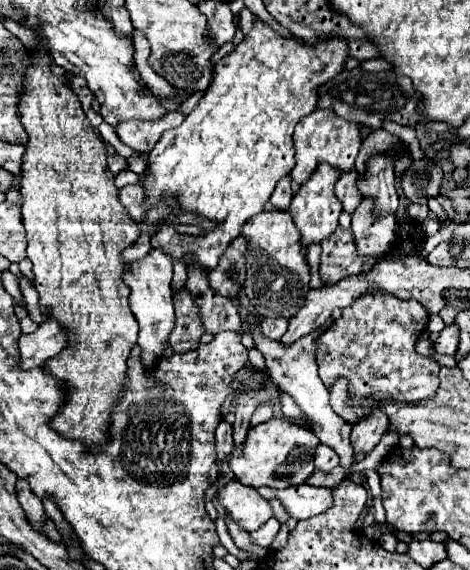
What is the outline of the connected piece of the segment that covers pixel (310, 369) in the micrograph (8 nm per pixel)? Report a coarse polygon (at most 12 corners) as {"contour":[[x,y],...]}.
{"contour":[[315,330],[291,346],[251,332],[269,376],[293,396],[339,464],[355,464],[351,424],[317,376]]}

